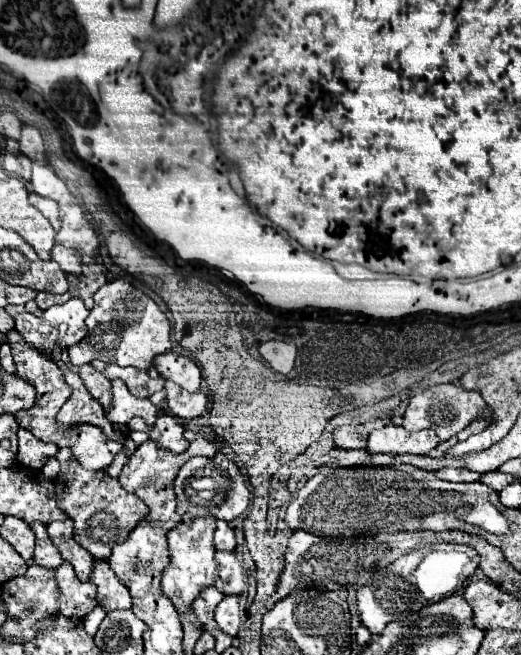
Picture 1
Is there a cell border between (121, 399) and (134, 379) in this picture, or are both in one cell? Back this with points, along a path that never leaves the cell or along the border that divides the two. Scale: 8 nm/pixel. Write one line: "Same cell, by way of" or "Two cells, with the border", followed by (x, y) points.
Two cells, with the border (111, 381), (119, 378), (126, 384), (130, 394), (133, 394), (136, 398), (149, 399)

